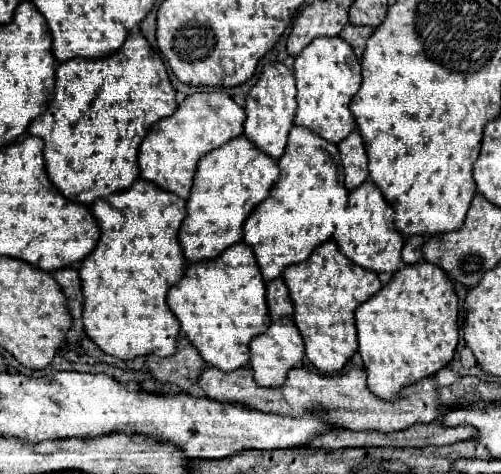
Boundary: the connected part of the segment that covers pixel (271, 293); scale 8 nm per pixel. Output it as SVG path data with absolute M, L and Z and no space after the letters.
M274 278L274 280L266 282L266 300L268 300L268 310L270 310L272 322L282 316L292 316L294 306L292 306L288 288L282 278Z

